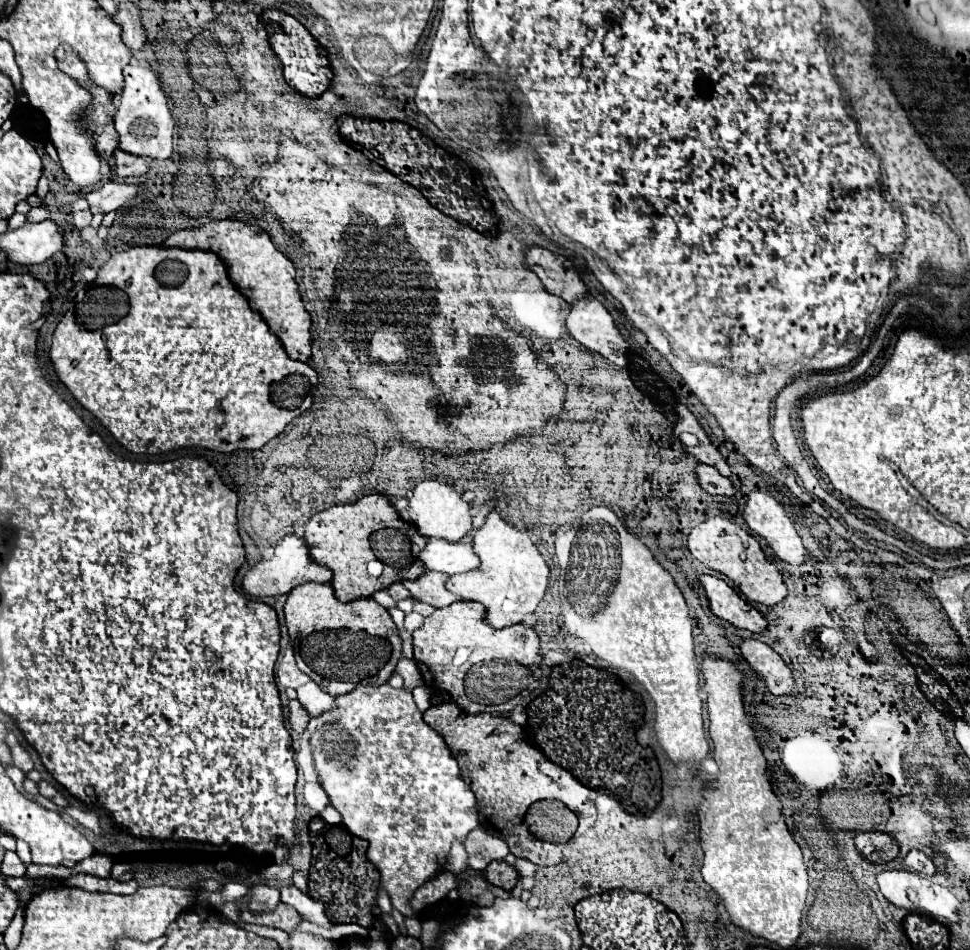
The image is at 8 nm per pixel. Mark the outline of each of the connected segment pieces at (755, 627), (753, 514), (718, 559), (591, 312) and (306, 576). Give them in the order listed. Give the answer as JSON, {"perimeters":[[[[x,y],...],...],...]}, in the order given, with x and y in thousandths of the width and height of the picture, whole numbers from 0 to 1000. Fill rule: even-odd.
{"perimeters":[[[[723,603],[719,609],[727,620],[727,626],[731,631],[731,641],[739,649],[776,666],[782,666],[791,660],[787,647],[782,643],[776,643],[776,637],[772,637],[766,628],[762,628],[745,609],[727,603]]],[[[774,517],[766,534],[766,546],[778,563],[787,565],[793,572],[805,591],[811,591],[815,595],[830,591],[830,576],[818,551],[795,521],[787,517]]],[[[731,544],[710,561],[708,576],[719,591],[723,591],[731,599],[752,607],[756,612],[756,616],[772,633],[787,635],[787,637],[801,637],[809,631],[811,620],[805,609],[805,603],[801,601],[801,597],[795,591],[789,588],[780,567],[774,561],[770,561],[768,557],[764,557],[762,553],[758,553],[745,544]]],[[[593,315],[587,319],[582,336],[589,355],[595,357],[601,365],[620,372],[624,378],[632,380],[638,386],[646,384],[644,372],[648,369],[648,363],[634,344],[628,327],[615,315]]],[[[296,563],[284,574],[284,584],[279,588],[267,591],[263,597],[259,597],[251,607],[251,622],[261,628],[284,628],[284,626],[296,626],[302,618],[312,614],[339,614],[343,603],[327,593],[321,591],[319,578],[310,565]]]]}

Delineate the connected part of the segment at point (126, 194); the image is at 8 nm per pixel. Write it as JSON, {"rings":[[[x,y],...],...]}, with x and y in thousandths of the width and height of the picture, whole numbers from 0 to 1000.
{"rings":[[[110,191],[110,193],[106,193],[106,197],[88,203],[88,209],[90,209],[92,220],[94,220],[96,226],[100,226],[100,224],[106,226],[106,224],[125,220],[127,214],[131,214],[139,205],[141,205],[141,197],[123,195],[119,191]]]}

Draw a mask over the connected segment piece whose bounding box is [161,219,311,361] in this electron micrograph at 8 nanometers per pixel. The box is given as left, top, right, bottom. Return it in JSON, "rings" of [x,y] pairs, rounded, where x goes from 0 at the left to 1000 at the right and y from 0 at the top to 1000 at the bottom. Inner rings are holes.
{"rings":[[[238,231],[220,233],[209,239],[180,243],[166,258],[220,264],[226,273],[230,273],[236,285],[236,294],[246,304],[246,308],[251,308],[257,315],[259,325],[265,327],[277,342],[277,348],[288,355],[296,374],[306,380],[316,380],[321,376],[321,353],[319,353],[321,336],[306,308],[308,304],[304,298],[304,281],[292,266],[284,262],[277,247],[269,239],[253,237],[248,233]]]}

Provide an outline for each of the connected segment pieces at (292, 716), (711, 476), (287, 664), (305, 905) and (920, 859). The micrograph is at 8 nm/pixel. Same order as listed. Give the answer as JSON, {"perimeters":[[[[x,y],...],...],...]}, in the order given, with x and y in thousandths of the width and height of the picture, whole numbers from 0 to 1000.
{"perimeters":[[[[298,738],[298,763],[304,772],[312,772],[319,759],[319,751],[308,738]]],[[[721,487],[716,492],[716,500],[719,500],[719,506],[721,511],[733,519],[733,521],[756,521],[758,515],[754,511],[754,506],[745,500],[741,500],[741,496],[737,492],[731,492],[731,489],[725,489]]],[[[296,683],[296,687],[292,692],[288,692],[286,713],[288,713],[288,719],[292,723],[300,723],[300,725],[306,725],[308,721],[312,721],[312,719],[319,717],[319,713],[306,704],[304,692],[302,692],[300,683]]],[[[298,932],[298,934],[290,936],[290,951],[296,951],[298,955],[306,957],[306,961],[319,972],[325,972],[329,976],[339,976],[341,974],[341,969],[337,967],[335,959],[333,959],[333,951],[323,948],[319,942],[310,940],[304,932]]],[[[945,894],[937,896],[937,898],[929,904],[929,908],[931,908],[933,915],[941,915],[941,917],[952,919],[952,921],[962,921],[962,919],[964,919],[962,906],[960,906],[954,898],[949,898],[949,896],[945,896]]]]}

